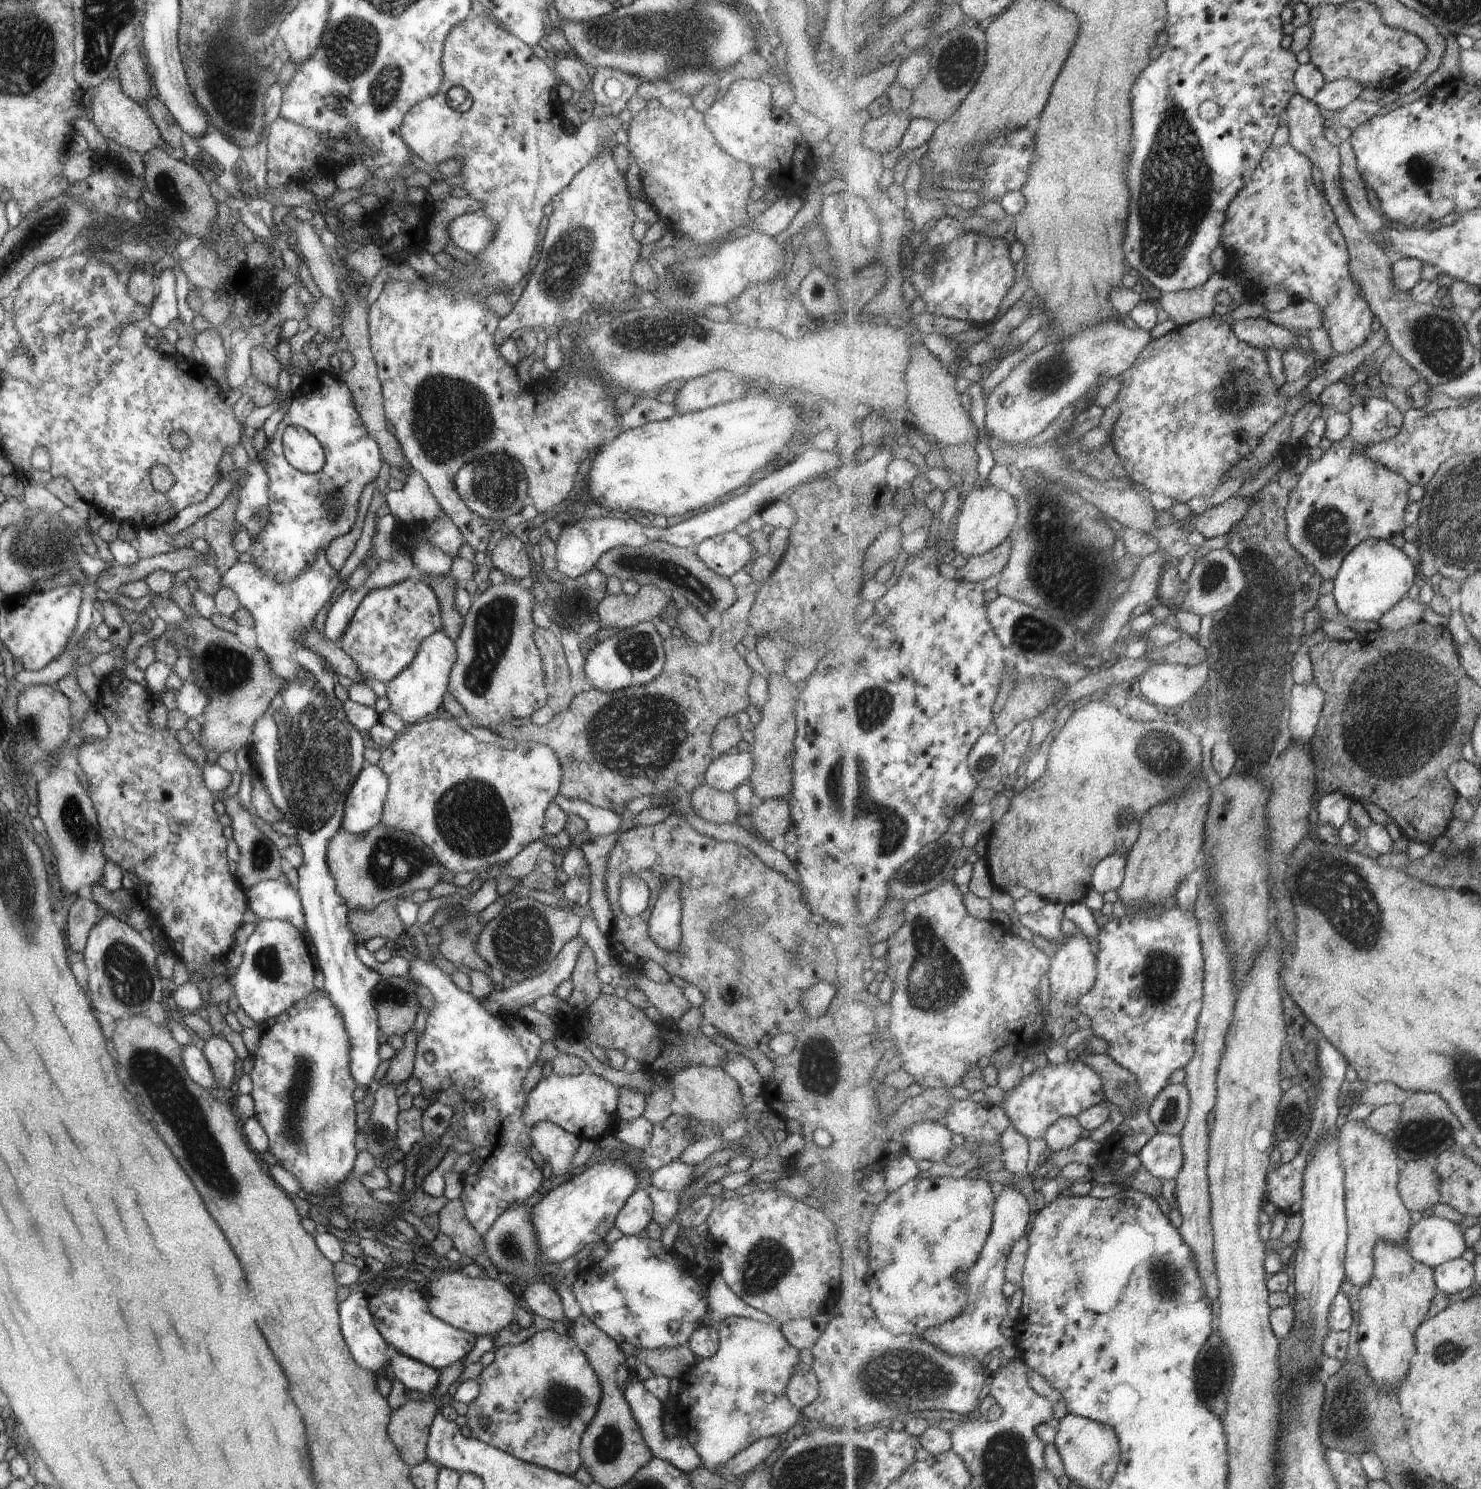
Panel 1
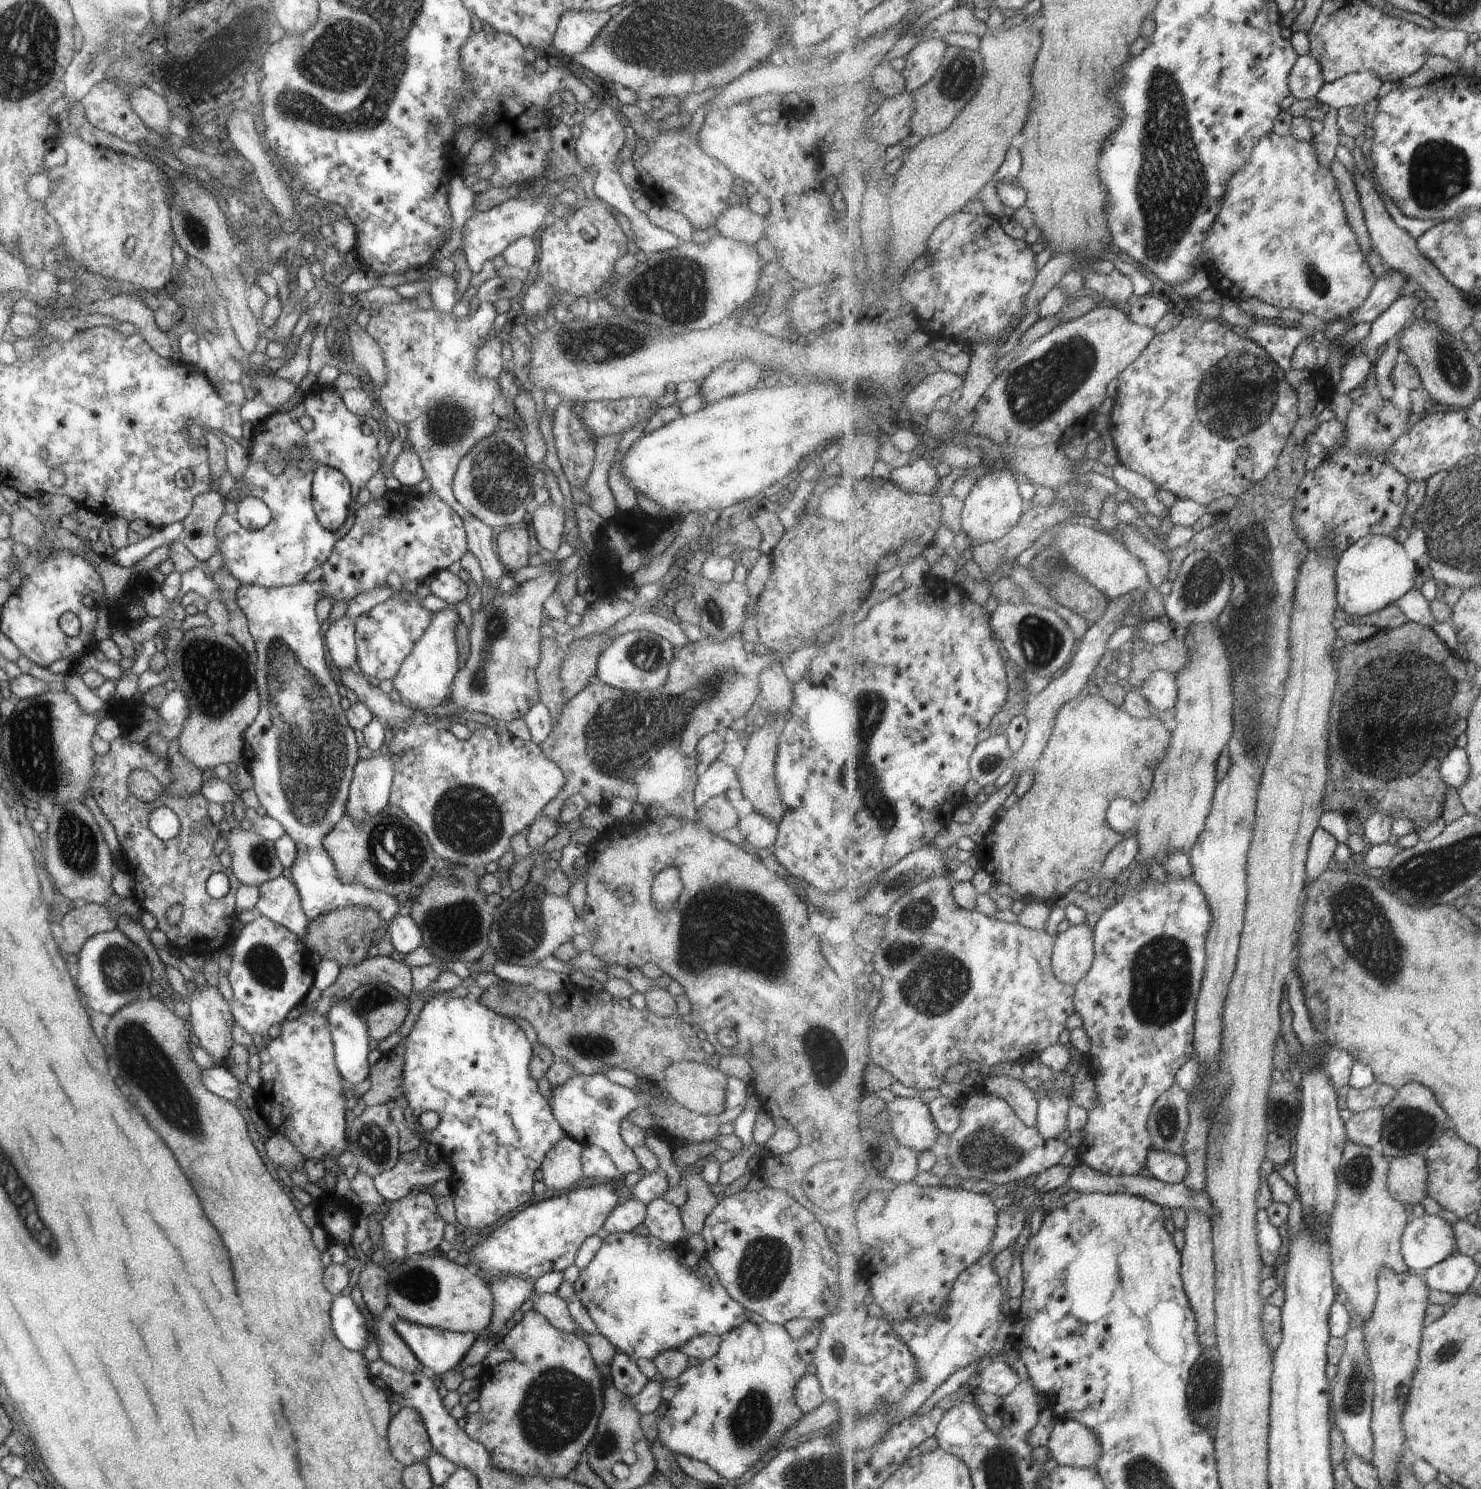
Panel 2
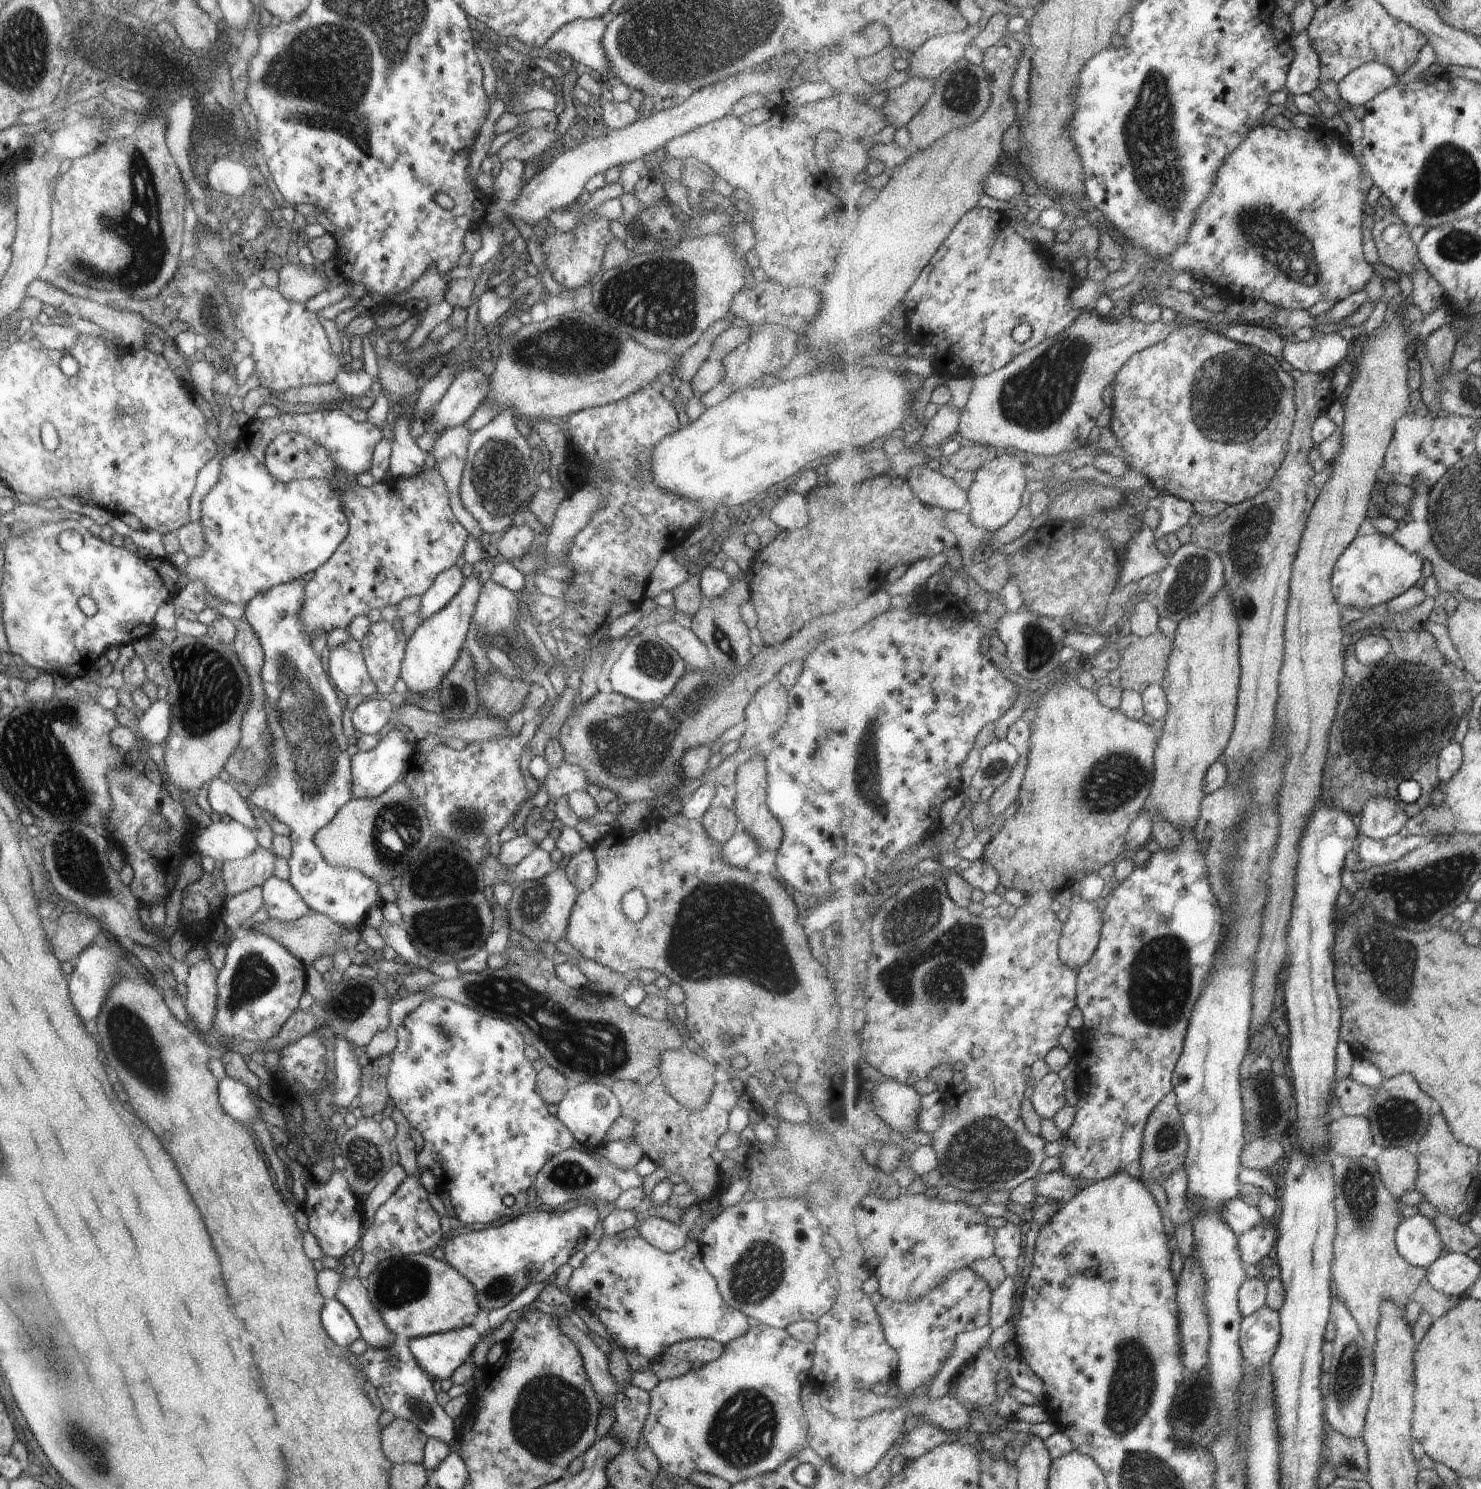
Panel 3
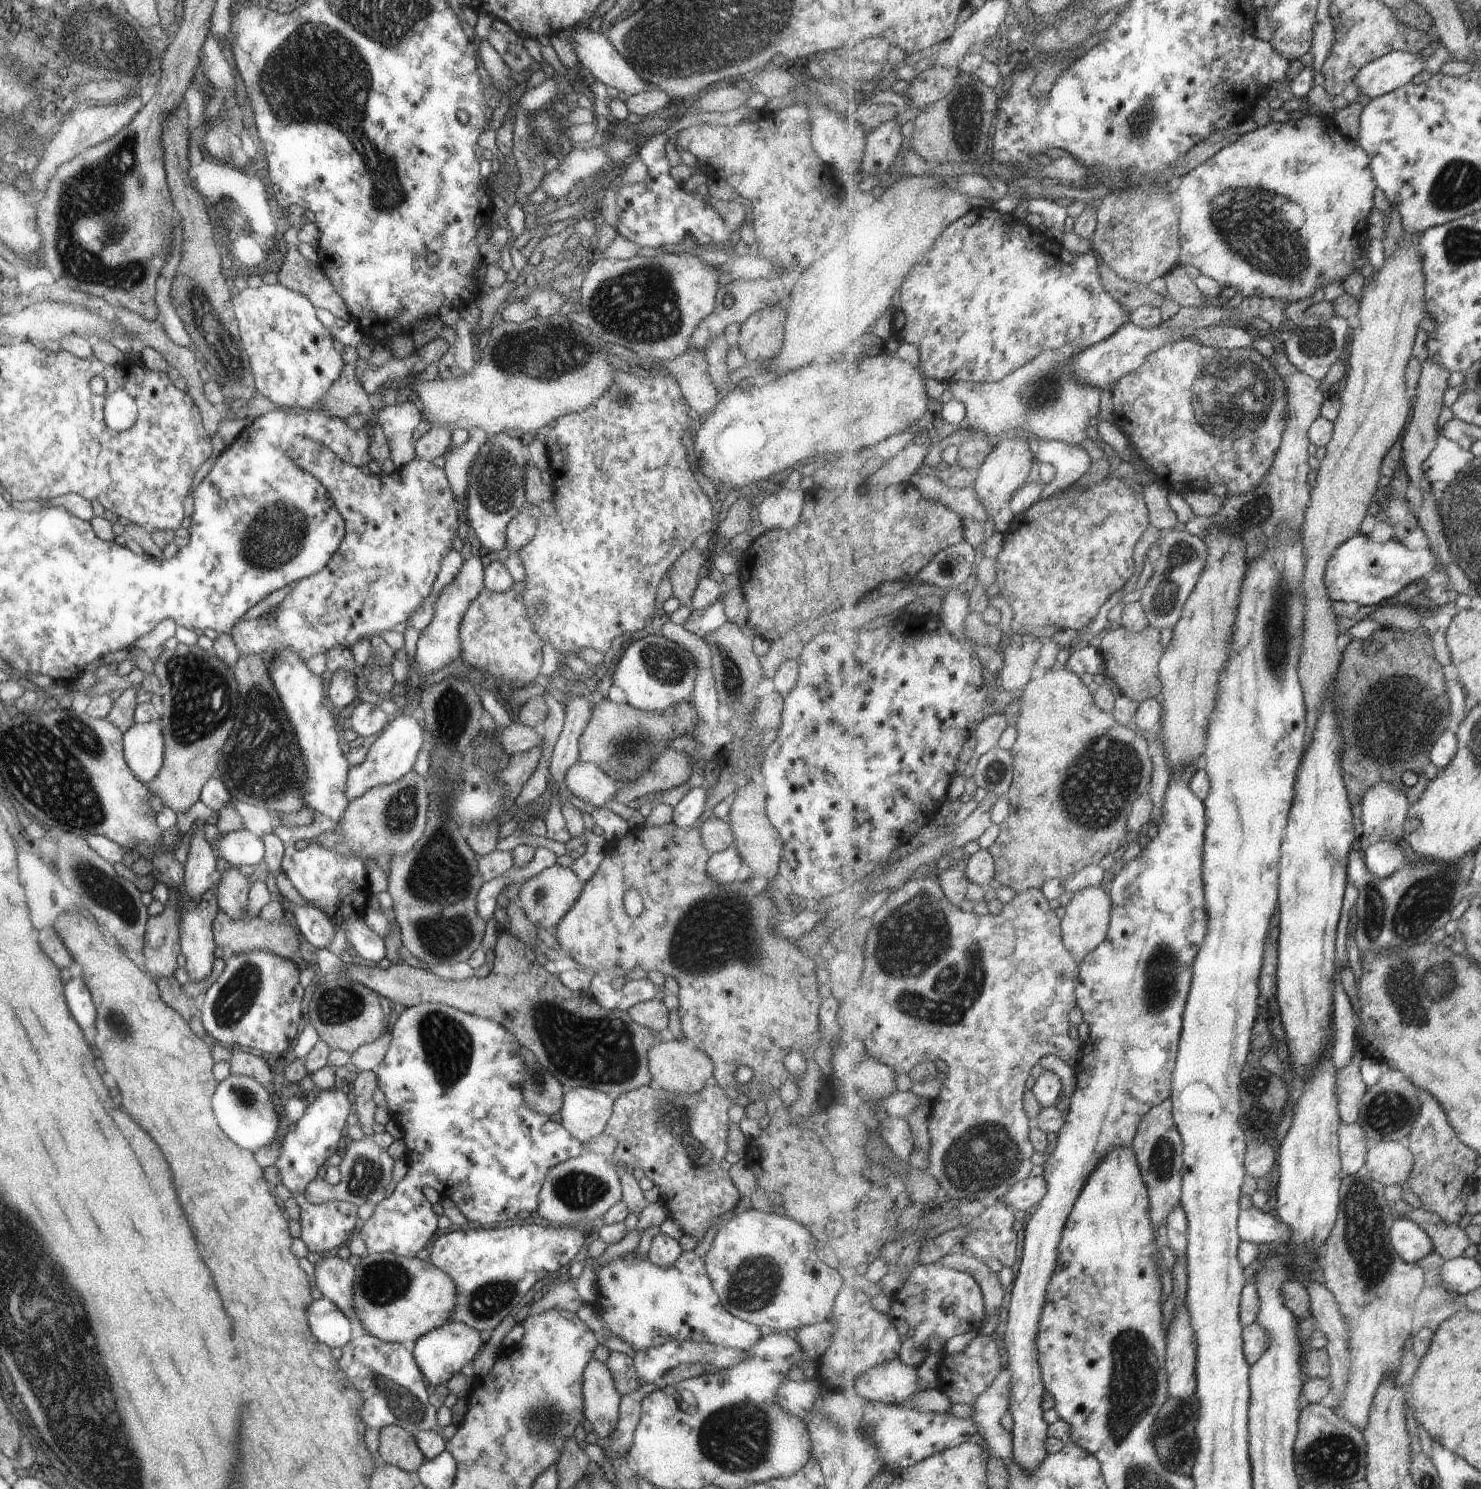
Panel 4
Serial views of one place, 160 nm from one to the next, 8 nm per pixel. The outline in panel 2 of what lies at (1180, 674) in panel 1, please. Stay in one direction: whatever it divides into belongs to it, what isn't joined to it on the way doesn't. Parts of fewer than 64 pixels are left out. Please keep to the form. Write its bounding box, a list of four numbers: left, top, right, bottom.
[1139,669,1178,711]

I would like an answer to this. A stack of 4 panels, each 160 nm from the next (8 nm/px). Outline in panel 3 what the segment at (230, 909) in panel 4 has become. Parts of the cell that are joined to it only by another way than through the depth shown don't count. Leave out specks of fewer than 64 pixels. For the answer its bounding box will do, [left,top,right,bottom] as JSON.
[220,845,274,897]

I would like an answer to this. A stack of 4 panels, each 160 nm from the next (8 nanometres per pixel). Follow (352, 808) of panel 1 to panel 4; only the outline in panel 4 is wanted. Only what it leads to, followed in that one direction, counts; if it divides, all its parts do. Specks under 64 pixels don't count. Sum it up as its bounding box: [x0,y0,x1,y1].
[345,709,424,800]

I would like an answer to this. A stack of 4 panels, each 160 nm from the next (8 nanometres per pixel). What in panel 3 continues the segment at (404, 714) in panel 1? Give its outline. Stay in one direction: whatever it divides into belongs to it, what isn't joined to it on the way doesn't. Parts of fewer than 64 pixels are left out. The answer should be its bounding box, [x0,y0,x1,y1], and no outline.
[400,575,480,697]

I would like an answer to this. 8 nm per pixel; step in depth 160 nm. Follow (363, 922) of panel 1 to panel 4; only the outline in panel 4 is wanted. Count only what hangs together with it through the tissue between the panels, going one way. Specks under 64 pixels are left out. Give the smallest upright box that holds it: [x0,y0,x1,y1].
[212,911,299,959]

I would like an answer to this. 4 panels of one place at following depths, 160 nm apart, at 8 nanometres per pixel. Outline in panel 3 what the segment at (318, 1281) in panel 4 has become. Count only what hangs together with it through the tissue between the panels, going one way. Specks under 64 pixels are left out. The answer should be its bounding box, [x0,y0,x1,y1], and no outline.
[334,1277,394,1349]

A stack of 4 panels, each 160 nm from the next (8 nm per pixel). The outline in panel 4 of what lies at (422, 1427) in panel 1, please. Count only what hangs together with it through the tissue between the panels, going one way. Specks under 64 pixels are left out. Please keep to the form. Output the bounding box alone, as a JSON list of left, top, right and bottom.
[378,1425,425,1473]

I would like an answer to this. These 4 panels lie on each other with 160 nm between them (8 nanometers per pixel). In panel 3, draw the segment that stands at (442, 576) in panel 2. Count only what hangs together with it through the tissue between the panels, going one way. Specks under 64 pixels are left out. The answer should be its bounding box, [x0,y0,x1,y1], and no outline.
[417,565,462,620]

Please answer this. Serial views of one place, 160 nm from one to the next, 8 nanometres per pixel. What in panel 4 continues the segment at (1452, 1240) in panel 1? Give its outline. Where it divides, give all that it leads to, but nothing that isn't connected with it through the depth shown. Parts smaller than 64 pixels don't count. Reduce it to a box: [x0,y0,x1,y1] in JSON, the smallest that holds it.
[1390,1218,1435,1263]

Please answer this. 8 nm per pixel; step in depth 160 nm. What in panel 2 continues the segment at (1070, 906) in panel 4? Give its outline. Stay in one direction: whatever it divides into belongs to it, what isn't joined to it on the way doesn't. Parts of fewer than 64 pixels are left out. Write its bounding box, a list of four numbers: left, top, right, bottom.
[1052,924,1096,986]

